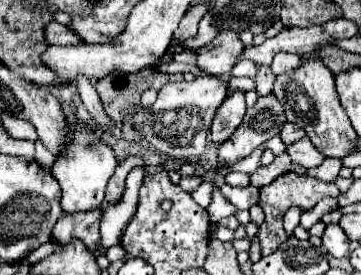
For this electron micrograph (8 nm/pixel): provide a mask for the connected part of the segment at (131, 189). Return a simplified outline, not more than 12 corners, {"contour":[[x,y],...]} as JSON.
{"contour":[[146,167],[128,173],[118,205],[106,205],[100,223],[102,251],[120,243],[136,213]]}

